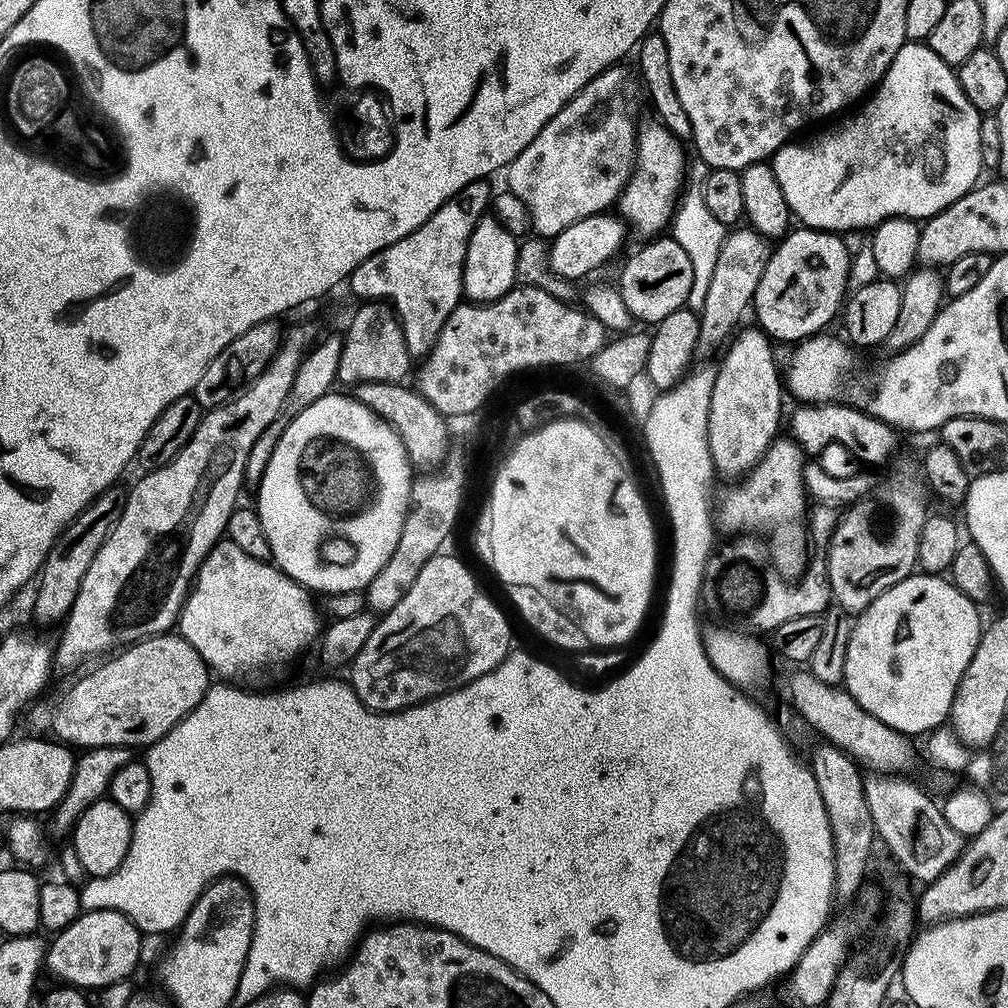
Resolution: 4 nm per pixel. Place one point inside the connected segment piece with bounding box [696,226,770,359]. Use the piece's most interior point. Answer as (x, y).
(744, 256)

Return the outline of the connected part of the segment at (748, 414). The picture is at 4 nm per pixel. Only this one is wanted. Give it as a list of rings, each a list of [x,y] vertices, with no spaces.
[[[759,327],[743,328],[735,333],[727,345],[729,348],[724,361],[716,368],[708,419],[712,467],[719,475],[721,472],[724,476],[735,478],[751,472],[752,467],[763,458],[765,450],[777,439],[780,407],[784,404],[785,396],[782,372],[776,369],[776,356],[772,353],[773,341]]]

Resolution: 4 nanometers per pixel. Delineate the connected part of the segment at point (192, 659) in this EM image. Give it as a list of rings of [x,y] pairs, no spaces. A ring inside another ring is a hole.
[[[161,634],[149,636],[147,640],[137,640],[135,644],[127,645],[105,660],[108,660],[105,664],[98,665],[93,672],[74,681],[57,700],[37,699],[27,709],[29,722],[40,731],[37,733],[51,734],[57,741],[80,750],[98,746],[122,746],[130,749],[135,749],[136,744],[147,746],[160,740],[183,716],[190,714],[190,710],[202,702],[210,687],[208,665],[198,650],[194,650],[194,646],[190,646],[190,642],[179,634]]]

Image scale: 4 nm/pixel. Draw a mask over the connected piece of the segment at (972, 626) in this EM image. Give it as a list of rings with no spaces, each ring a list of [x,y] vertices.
[[[911,574],[890,586],[852,625],[852,637],[848,639],[844,663],[843,687],[874,718],[886,726],[916,738],[919,732],[931,733],[949,717],[952,699],[958,682],[974,658],[974,650],[980,641],[982,623],[977,601],[956,589],[951,579],[940,574]]]

